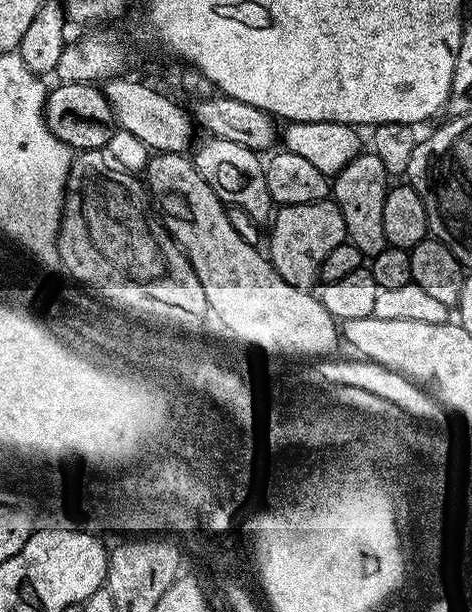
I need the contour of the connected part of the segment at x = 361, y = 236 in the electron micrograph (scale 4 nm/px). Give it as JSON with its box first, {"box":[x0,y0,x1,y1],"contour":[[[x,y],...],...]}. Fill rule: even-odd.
{"box":[331,154,391,258],"contour":[[[359,154],[331,180],[331,200],[343,214],[348,243],[360,250],[362,257],[372,258],[386,248],[383,234],[383,202],[391,187],[391,177],[383,162],[372,154]]]}

